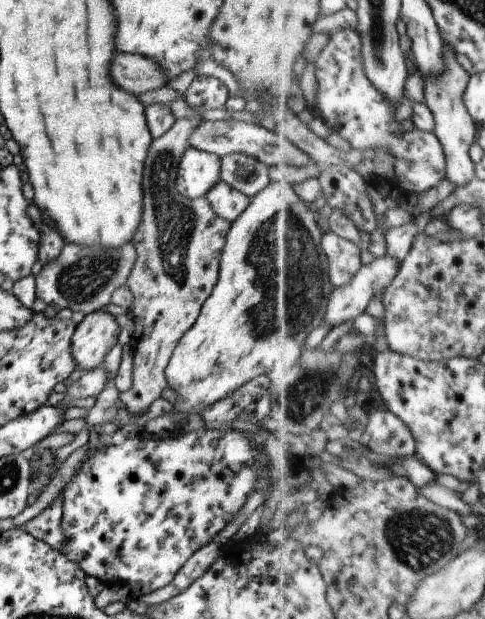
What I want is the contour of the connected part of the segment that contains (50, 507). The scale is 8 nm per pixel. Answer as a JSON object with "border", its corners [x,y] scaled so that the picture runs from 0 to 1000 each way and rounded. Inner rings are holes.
{"border":[[[128,790],[91,822],[47,847],[47,855],[70,871],[91,874],[124,890],[132,882],[132,863],[124,851],[128,834]]]}

